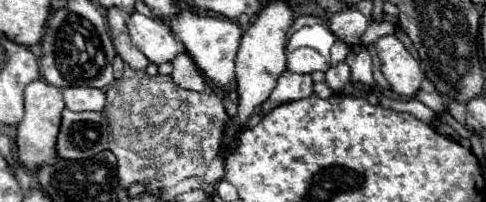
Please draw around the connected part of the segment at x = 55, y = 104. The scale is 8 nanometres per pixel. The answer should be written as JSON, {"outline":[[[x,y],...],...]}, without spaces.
{"outline":[[[35,80],[25,88],[25,116],[17,126],[17,160],[27,170],[37,170],[45,164],[55,164],[55,138],[59,136],[61,110],[65,108],[59,88],[49,86],[45,80]]]}

